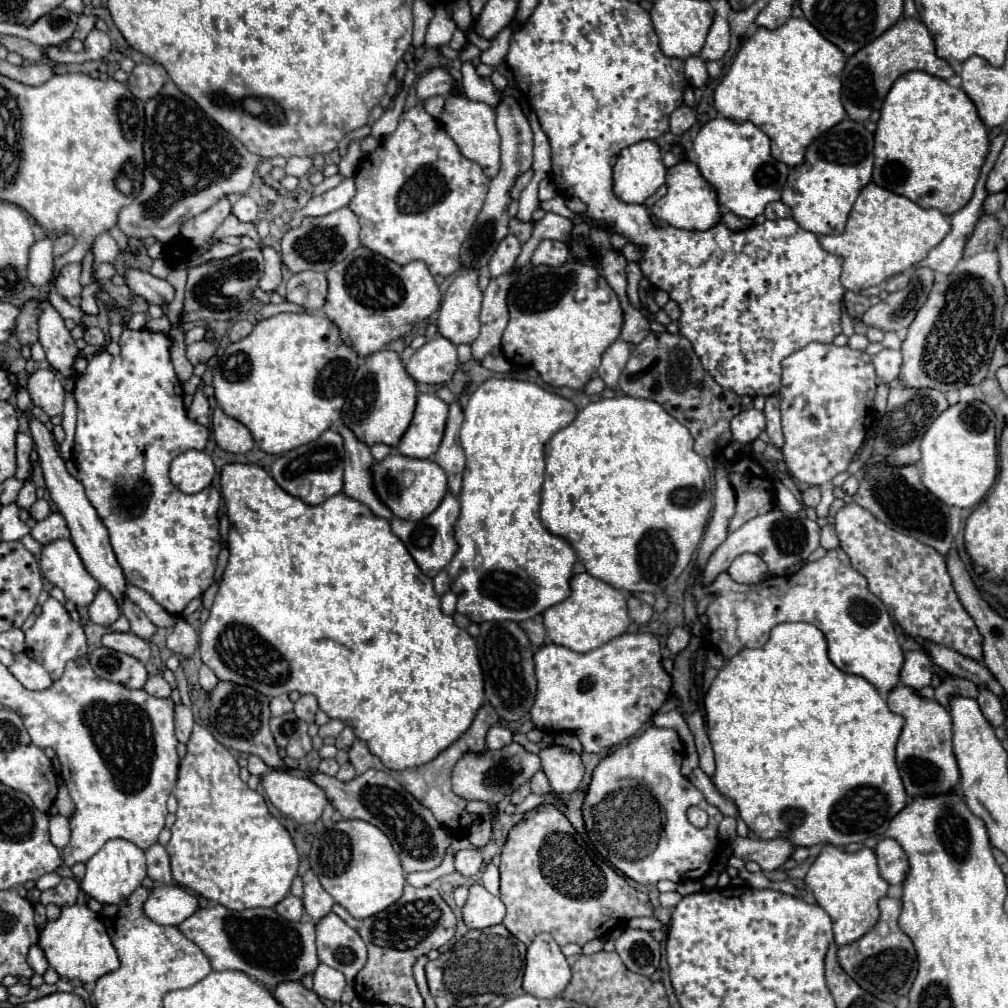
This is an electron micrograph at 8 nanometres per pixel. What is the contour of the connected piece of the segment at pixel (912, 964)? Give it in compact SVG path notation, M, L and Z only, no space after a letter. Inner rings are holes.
M881 898L879 900L879 922L857 942L839 946L837 962L841 968L869 994L875 998L881 998L883 1002L897 1002L897 998L907 996L913 980L917 976L917 954L913 948L913 942L907 934L903 934L897 926L897 918L901 914L901 900L897 898Z

